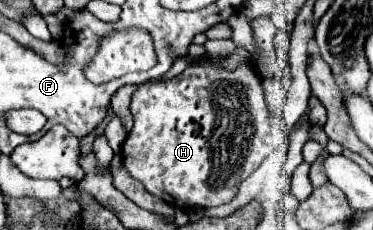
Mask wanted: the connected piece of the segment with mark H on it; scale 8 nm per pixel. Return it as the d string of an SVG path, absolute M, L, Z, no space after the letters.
M191 65L167 83L145 83L131 97L133 131L123 143L123 163L149 193L177 207L217 207L229 203L239 183L247 179L261 161L273 153L271 133L275 115L265 103L265 89L253 67L241 65L233 71L215 65Z

